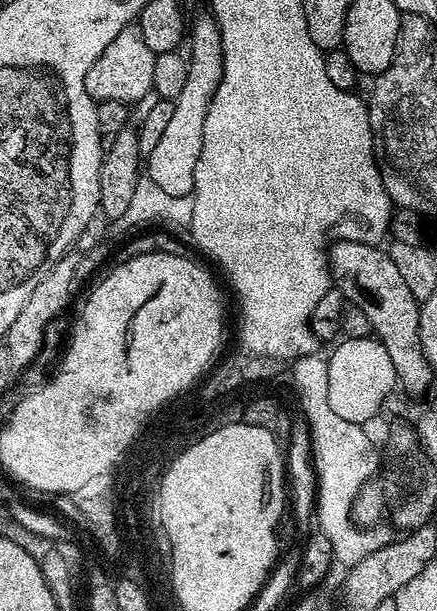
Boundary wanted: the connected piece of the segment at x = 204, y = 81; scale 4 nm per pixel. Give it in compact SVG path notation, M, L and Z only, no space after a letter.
M199 16L189 28L189 67L191 78L185 82L185 90L175 102L173 118L165 134L161 134L161 142L153 146L145 160L145 172L153 182L171 195L190 196L194 193L193 170L197 166L197 158L201 158L201 138L205 134L205 114L209 114L209 106L223 73L223 47L221 46L221 30L214 16Z

